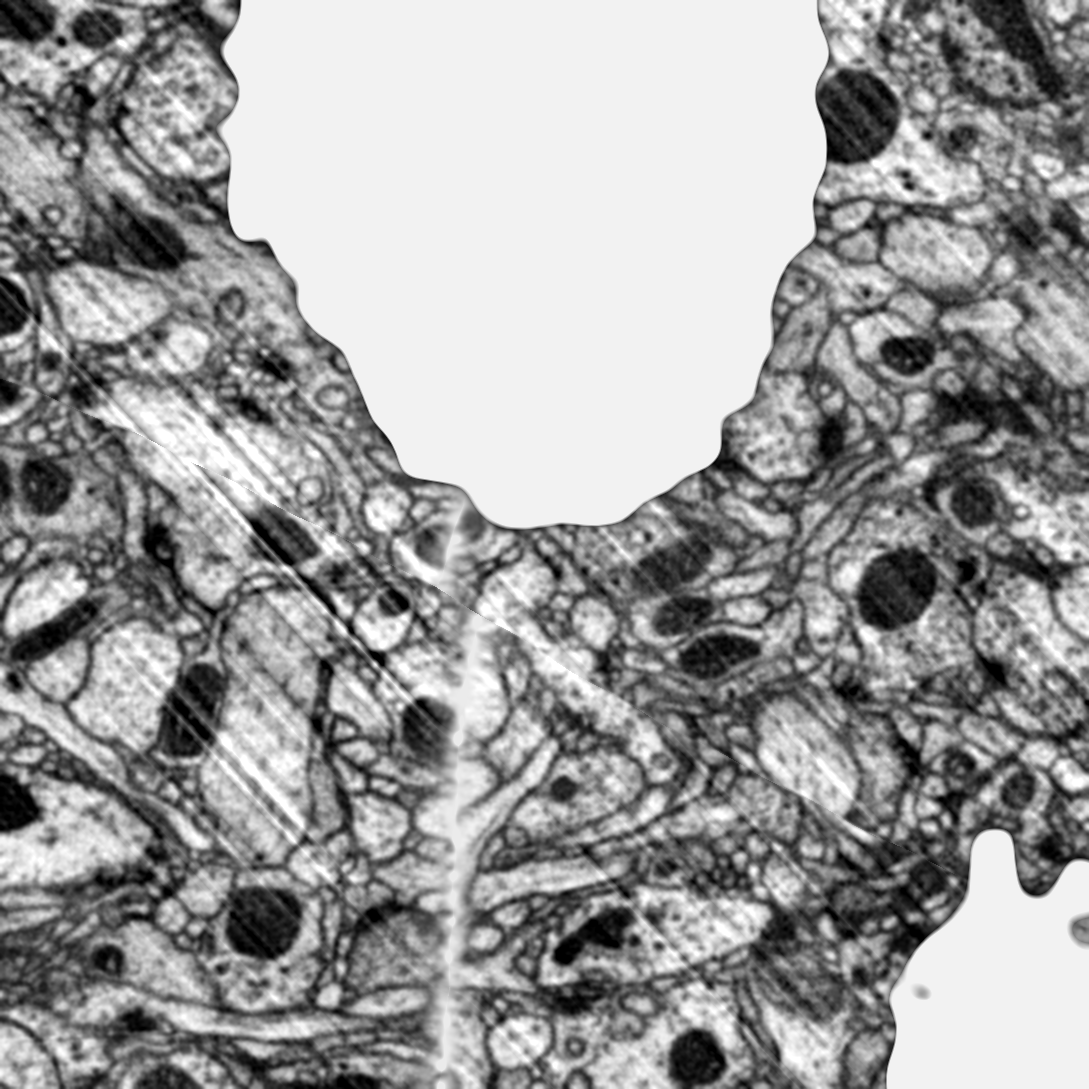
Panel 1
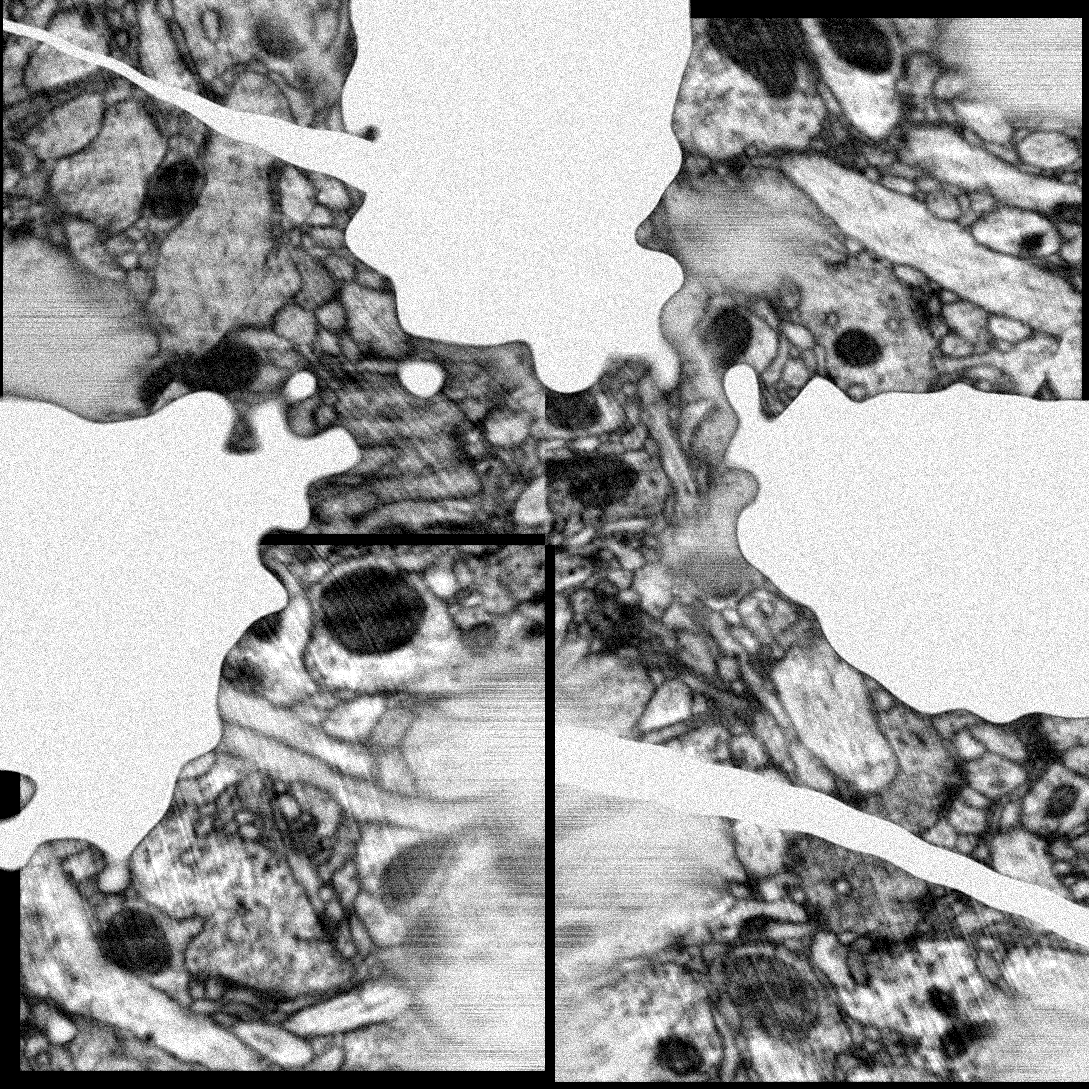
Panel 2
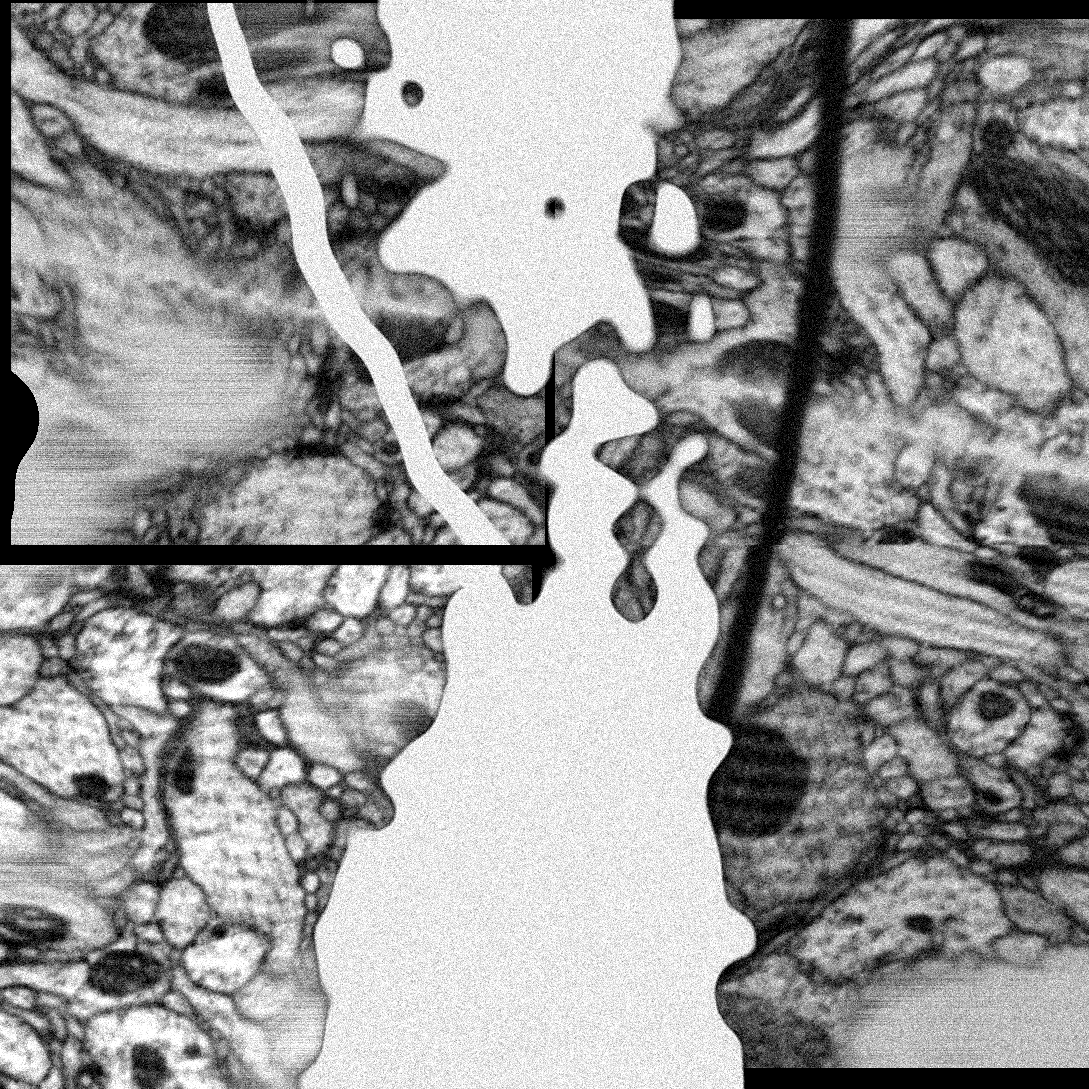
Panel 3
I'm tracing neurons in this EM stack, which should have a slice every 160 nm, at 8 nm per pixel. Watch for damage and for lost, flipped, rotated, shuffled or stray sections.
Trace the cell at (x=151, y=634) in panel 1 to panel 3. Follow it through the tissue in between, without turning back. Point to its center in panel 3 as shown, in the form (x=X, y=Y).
(x=56, y=741)

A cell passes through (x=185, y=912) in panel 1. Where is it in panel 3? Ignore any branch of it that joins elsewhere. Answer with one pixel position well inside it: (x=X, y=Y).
(x=140, y=902)

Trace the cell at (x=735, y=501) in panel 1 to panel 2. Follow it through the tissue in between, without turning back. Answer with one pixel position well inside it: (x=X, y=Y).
(x=272, y=1041)

